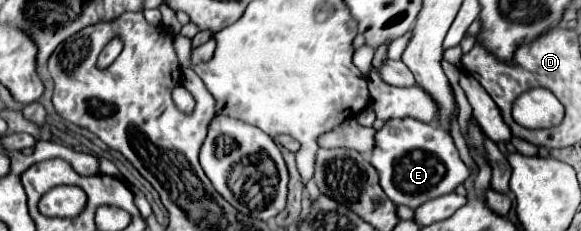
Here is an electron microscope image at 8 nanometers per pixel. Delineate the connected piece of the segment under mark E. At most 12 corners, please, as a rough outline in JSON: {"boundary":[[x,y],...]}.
{"boundary":[[415,119],[377,131],[371,165],[413,211],[471,175],[451,133]]}

